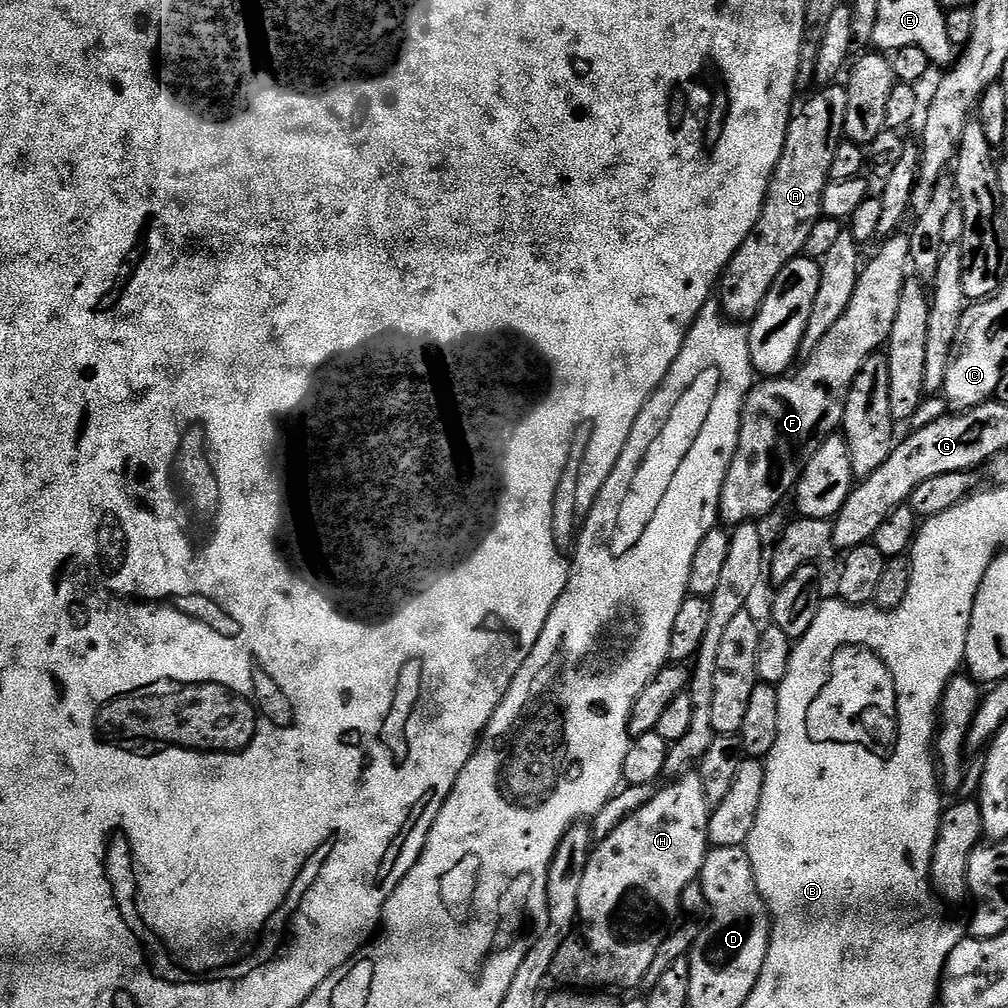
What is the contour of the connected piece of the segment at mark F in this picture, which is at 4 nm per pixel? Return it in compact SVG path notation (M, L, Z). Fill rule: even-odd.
M893 234L881 244L884 245L861 267L850 306L830 326L826 338L818 342L804 365L801 363L787 378L761 379L748 391L740 415L738 446L726 482L722 482L719 519L725 525L756 522L759 516L774 511L784 495L795 489L804 463L817 446L843 425L846 398L854 378L862 370L862 362L887 345L898 314L898 298L902 298L904 281L910 276L907 235Z

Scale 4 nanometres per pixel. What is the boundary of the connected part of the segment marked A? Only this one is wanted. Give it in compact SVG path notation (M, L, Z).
M824 86L816 91L801 108L799 105L795 109L792 119L788 121L786 142L782 146L778 166L768 181L762 214L758 214L754 230L750 230L746 242L738 246L734 258L730 258L720 275L720 308L733 322L750 322L760 313L766 294L770 294L770 286L774 286L774 278L782 274L782 266L803 253L810 230L814 230L817 220L821 219L820 199L830 182L835 150L844 136L848 89L844 86Z

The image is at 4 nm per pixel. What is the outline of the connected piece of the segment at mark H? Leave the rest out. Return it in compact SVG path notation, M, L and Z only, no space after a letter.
M689 770L683 776L669 779L667 783L665 788L657 787L645 804L625 816L623 822L605 840L593 847L582 874L582 886L578 890L577 922L570 938L562 942L558 958L554 958L551 979L560 983L557 985L572 990L636 990L639 989L646 970L650 970L650 965L654 963L658 946L662 946L668 937L669 927L680 912L682 890L697 883L710 851L710 805L702 790L699 771Z

